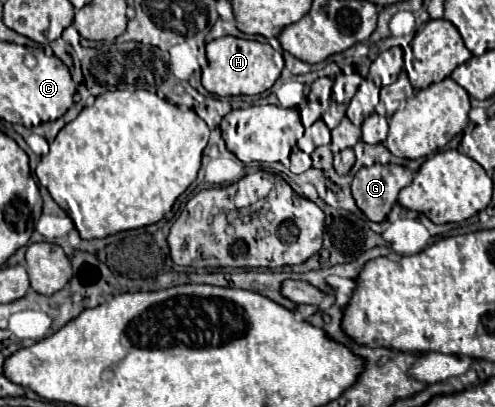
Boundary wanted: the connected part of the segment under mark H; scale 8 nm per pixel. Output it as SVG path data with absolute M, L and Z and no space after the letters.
M230 35L210 41L205 50L208 64L202 70L201 83L209 93L219 97L264 93L276 83L285 65L283 55L268 43L238 39Z

